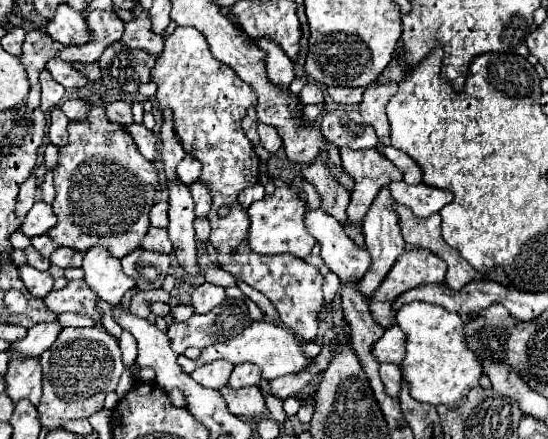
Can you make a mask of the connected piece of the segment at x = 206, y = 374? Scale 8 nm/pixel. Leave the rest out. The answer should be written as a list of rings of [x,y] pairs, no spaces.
[[[212,361],[206,363],[204,367],[198,367],[192,377],[202,385],[202,387],[210,387],[210,389],[222,389],[230,377],[230,371],[234,369],[234,365],[226,363],[226,361]]]

